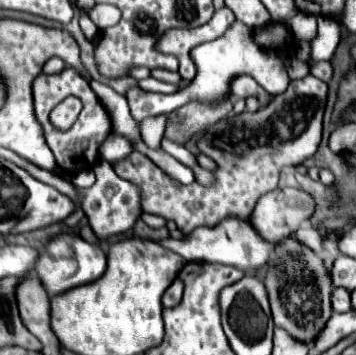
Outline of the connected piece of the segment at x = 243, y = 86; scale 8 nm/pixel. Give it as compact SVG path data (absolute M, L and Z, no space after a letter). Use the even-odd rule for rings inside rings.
M238 76L238 78L232 82L232 94L238 96L238 98L254 96L254 98L258 98L258 102L260 102L262 108L272 100L272 96L270 96L262 86L258 86L256 82L252 82L250 76Z

